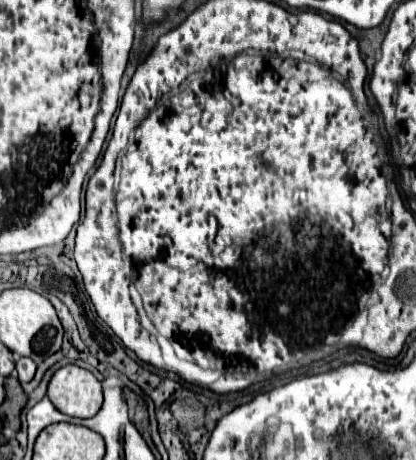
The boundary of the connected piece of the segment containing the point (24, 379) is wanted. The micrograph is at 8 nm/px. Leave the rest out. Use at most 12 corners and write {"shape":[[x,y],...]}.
{"shape":[[28,357],[16,361],[20,383],[32,381],[36,363]]}

